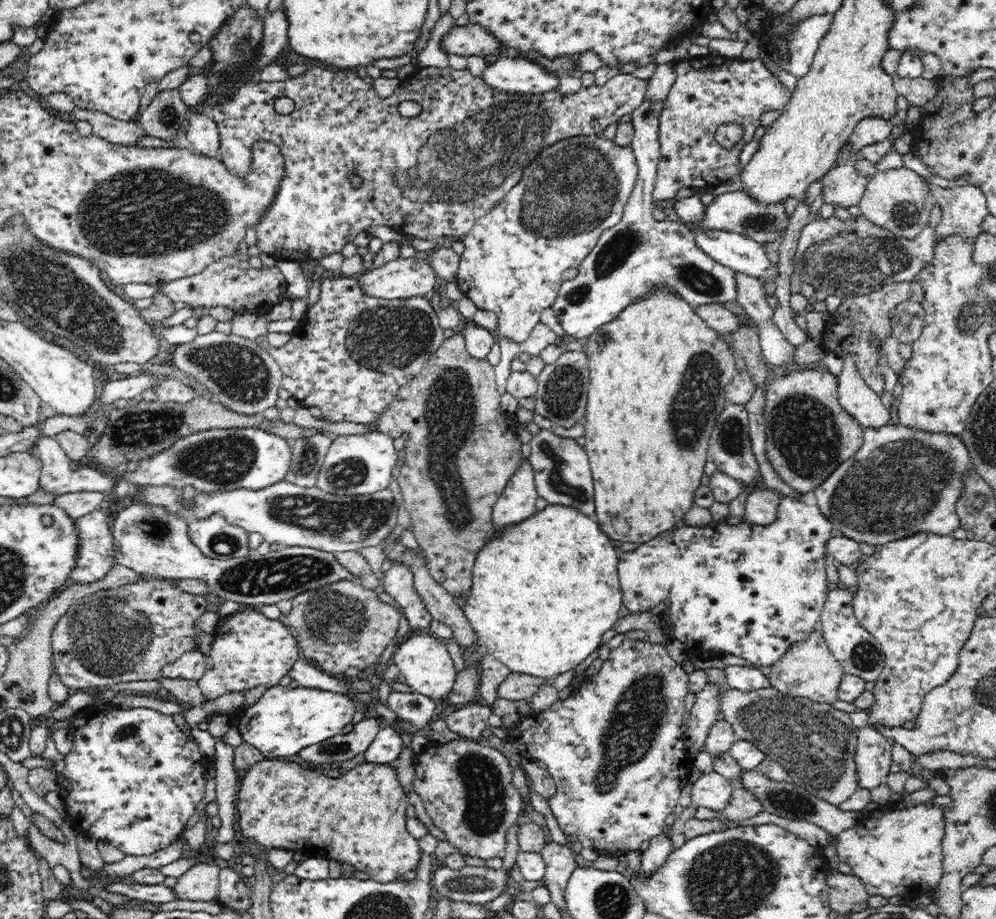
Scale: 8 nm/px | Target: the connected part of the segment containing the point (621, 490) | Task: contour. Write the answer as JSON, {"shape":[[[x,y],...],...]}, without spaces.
{"shape":[[[662,288],[662,290],[658,290],[656,294],[652,294],[650,298],[644,298],[644,300],[638,300],[638,302],[634,302],[634,304],[630,304],[628,308],[624,308],[614,320],[608,322],[608,324],[602,324],[600,328],[597,328],[596,331],[592,333],[592,336],[588,336],[583,342],[584,351],[587,353],[587,359],[589,362],[589,386],[588,386],[588,397],[587,397],[587,409],[585,418],[583,420],[583,425],[585,428],[584,433],[584,445],[583,449],[587,452],[589,456],[589,463],[591,466],[591,473],[593,476],[593,487],[596,488],[596,492],[594,492],[594,504],[595,504],[595,519],[601,528],[601,531],[611,540],[618,540],[620,542],[632,542],[632,544],[642,544],[644,542],[648,542],[648,540],[652,540],[652,538],[656,538],[658,534],[662,532],[669,531],[672,529],[676,522],[680,522],[682,520],[682,516],[694,506],[694,494],[696,494],[696,490],[698,490],[698,486],[700,486],[700,482],[702,482],[702,476],[704,476],[704,465],[706,464],[706,455],[709,447],[709,440],[711,437],[712,429],[716,424],[716,420],[718,416],[720,416],[720,412],[722,412],[724,406],[728,403],[728,400],[725,396],[727,385],[730,380],[736,376],[736,356],[734,355],[736,352],[732,351],[732,347],[730,347],[730,343],[728,343],[728,339],[724,339],[724,335],[720,332],[716,332],[712,330],[705,322],[700,318],[693,309],[693,306],[688,304],[685,300],[682,300],[677,294],[672,294]]]}

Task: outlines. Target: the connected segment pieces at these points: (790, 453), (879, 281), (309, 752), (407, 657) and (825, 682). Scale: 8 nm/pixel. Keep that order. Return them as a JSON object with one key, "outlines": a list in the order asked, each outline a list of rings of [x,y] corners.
{"outlines":[[[[802,367],[781,378],[774,379],[771,383],[765,386],[766,454],[777,476],[803,495],[818,488],[838,468],[839,464],[858,452],[858,449],[863,445],[865,427],[840,406],[837,376],[825,368]]],[[[833,215],[829,219],[820,220],[817,218],[808,223],[801,233],[794,264],[794,270],[801,273],[801,282],[811,284],[816,291],[822,290],[827,295],[834,294],[841,299],[867,295],[895,282],[914,281],[914,278],[922,272],[922,268],[932,262],[933,249],[935,248],[935,230],[929,225],[924,227],[916,239],[909,240],[872,224],[863,216],[849,221],[840,221]]],[[[363,720],[355,725],[354,730],[348,735],[336,735],[329,739],[322,740],[316,744],[306,746],[296,754],[304,762],[312,764],[324,764],[344,762],[358,756],[360,752],[365,752],[366,748],[374,742],[376,734],[379,732],[379,725],[376,720]]],[[[421,634],[411,637],[399,646],[393,659],[407,685],[418,694],[431,699],[442,699],[449,696],[450,690],[454,688],[458,672],[447,647],[433,635]]],[[[816,628],[809,640],[795,643],[778,663],[771,667],[769,681],[781,693],[792,697],[804,697],[814,702],[834,704],[838,700],[838,686],[845,672],[838,660],[831,654],[823,634]]]]}

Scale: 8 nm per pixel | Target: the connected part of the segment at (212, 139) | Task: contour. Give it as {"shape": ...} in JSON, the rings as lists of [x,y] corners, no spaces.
{"shape":[[[195,111],[191,112],[187,120],[190,122],[185,134],[196,152],[204,156],[218,157],[220,136],[216,122],[203,113]]]}

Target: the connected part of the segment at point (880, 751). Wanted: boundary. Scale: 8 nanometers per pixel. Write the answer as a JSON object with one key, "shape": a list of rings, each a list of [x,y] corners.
{"shape":[[[873,726],[855,730],[858,740],[856,740],[854,763],[856,763],[858,788],[870,791],[888,780],[892,766],[892,745],[882,732],[876,731]]]}

